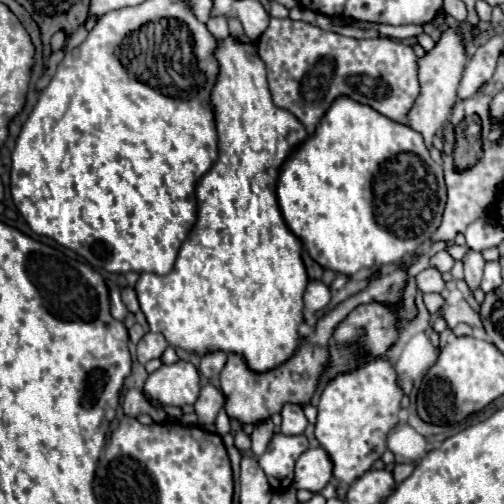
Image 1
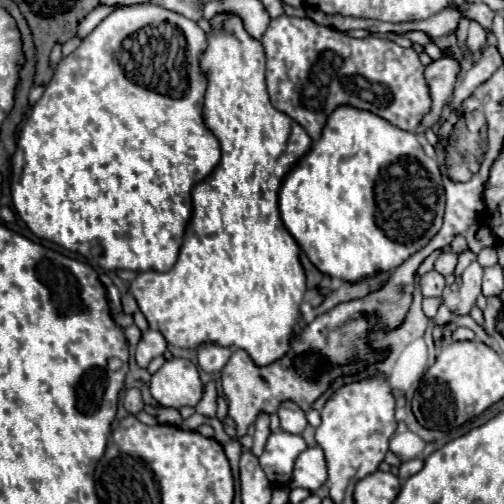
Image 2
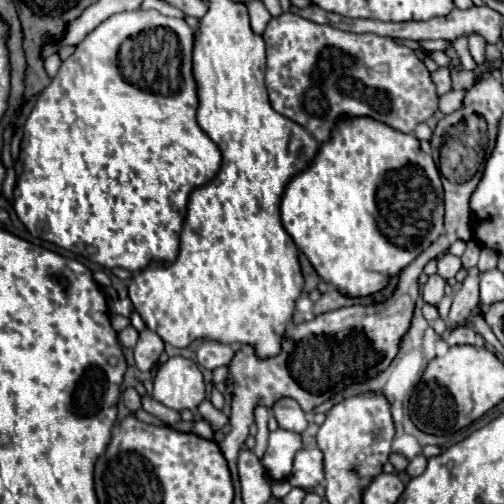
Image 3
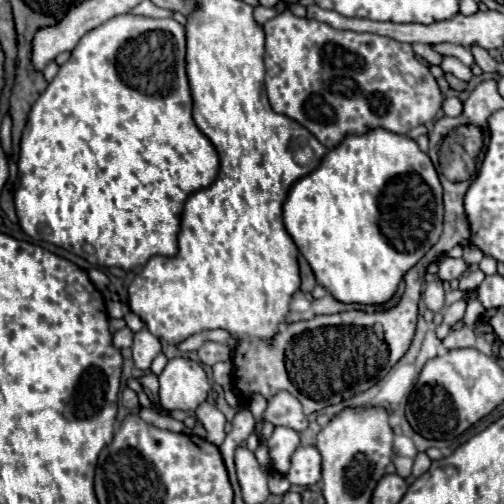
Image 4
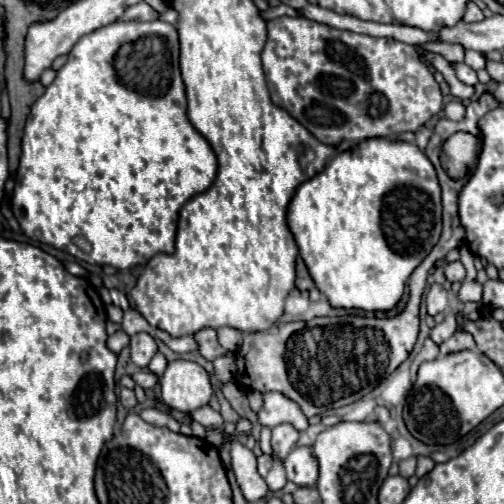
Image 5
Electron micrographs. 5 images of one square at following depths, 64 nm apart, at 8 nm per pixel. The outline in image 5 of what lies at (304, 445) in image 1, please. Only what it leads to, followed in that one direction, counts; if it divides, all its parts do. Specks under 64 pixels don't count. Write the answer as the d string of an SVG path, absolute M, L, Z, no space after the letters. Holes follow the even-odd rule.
M278 424L272 428L272 448L274 452L284 458L296 446L298 430L292 424Z

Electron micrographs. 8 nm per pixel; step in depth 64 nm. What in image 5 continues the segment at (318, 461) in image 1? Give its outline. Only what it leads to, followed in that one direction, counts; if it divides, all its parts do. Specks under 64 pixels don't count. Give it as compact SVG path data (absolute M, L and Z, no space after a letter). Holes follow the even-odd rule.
M296 446L284 460L286 476L298 486L314 486L318 480L318 468L316 460L310 452L310 448Z

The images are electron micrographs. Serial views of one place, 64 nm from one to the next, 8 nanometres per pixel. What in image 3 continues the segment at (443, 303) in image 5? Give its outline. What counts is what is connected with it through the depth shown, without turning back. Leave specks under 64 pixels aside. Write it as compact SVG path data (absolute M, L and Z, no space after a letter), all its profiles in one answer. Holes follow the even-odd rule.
M438 274L428 276L428 282L422 288L424 302L430 304L430 306L438 306L440 300L442 300L442 296L444 296L444 286L446 286L446 280L440 278Z

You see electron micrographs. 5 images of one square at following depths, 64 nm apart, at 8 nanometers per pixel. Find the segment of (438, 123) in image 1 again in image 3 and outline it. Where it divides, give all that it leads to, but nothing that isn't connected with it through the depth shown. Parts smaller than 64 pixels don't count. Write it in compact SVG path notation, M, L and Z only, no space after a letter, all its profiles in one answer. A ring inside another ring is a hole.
M440 68L438 72L432 74L432 80L436 84L436 90L438 90L438 96L450 92L450 70L448 68Z

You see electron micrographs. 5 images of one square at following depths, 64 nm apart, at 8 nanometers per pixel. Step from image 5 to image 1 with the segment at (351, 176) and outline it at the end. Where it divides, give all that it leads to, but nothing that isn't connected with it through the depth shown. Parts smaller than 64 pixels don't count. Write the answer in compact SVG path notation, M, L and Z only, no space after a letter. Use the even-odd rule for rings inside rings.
M342 96L324 114L316 134L286 160L278 178L278 204L288 228L302 240L310 258L336 274L352 276L354 270L396 264L414 254L442 222L446 184L442 166L436 164L418 132L396 124L376 110Z

